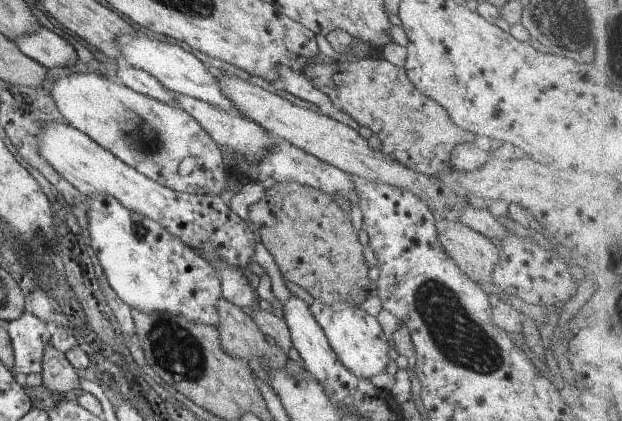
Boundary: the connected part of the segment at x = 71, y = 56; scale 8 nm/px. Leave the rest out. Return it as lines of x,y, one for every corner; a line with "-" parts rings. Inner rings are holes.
41,26
33,35
23,35
16,39
21,53
44,65
47,69
79,64
73,46
63,37

